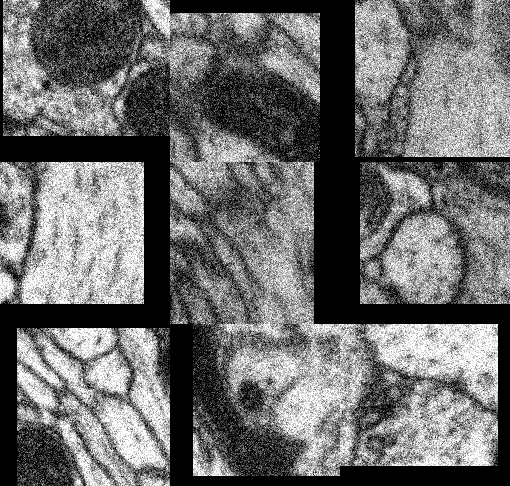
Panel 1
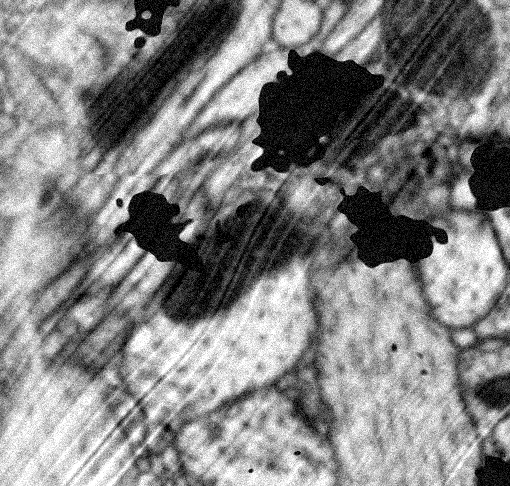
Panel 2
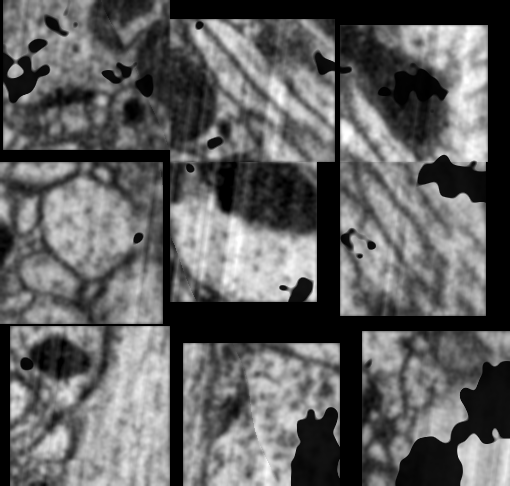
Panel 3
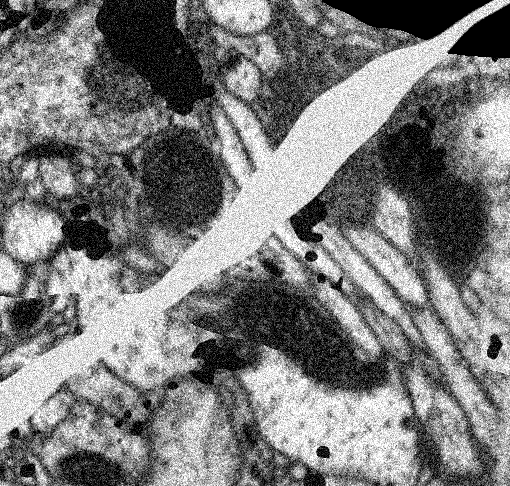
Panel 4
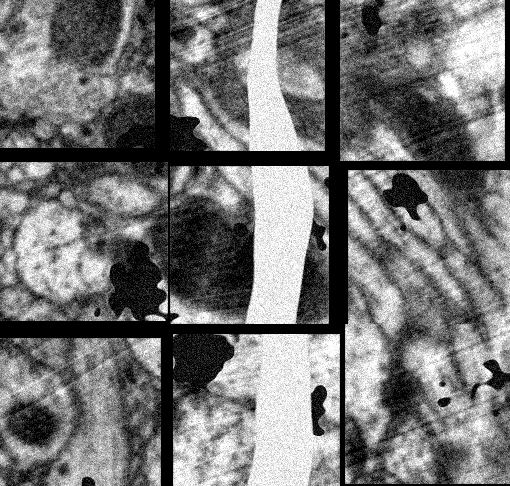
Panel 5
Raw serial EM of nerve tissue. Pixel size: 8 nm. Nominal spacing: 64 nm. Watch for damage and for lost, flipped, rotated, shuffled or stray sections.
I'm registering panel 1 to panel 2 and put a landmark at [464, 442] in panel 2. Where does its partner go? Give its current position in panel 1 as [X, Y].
[40, 289]

